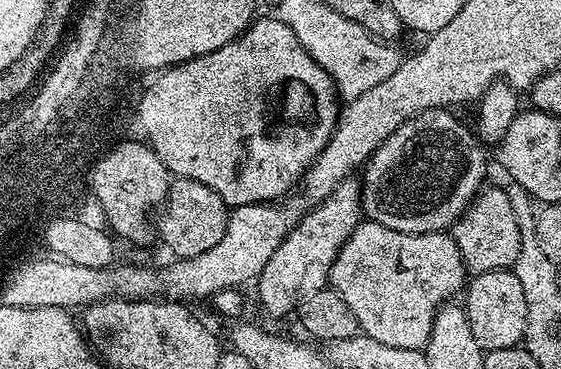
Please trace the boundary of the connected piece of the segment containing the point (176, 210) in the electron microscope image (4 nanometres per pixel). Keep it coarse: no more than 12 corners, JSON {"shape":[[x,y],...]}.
{"shape":[[172,177],[157,234],[175,258],[225,236],[229,207],[205,184]]}

